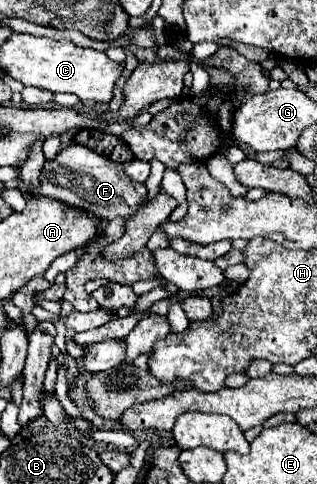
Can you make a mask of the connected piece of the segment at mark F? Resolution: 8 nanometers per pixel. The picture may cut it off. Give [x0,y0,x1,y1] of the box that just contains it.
[32,146,146,220]

